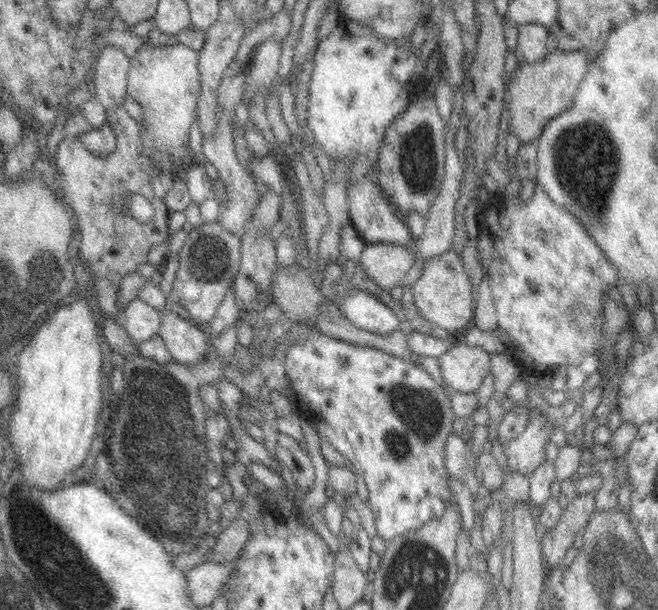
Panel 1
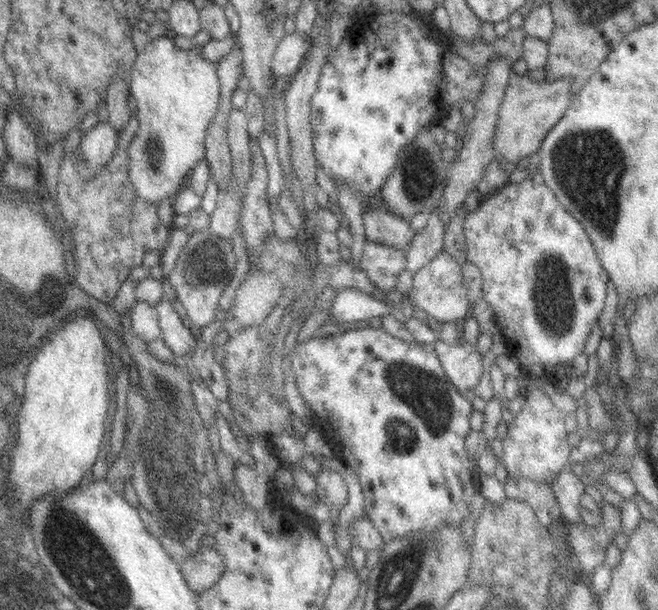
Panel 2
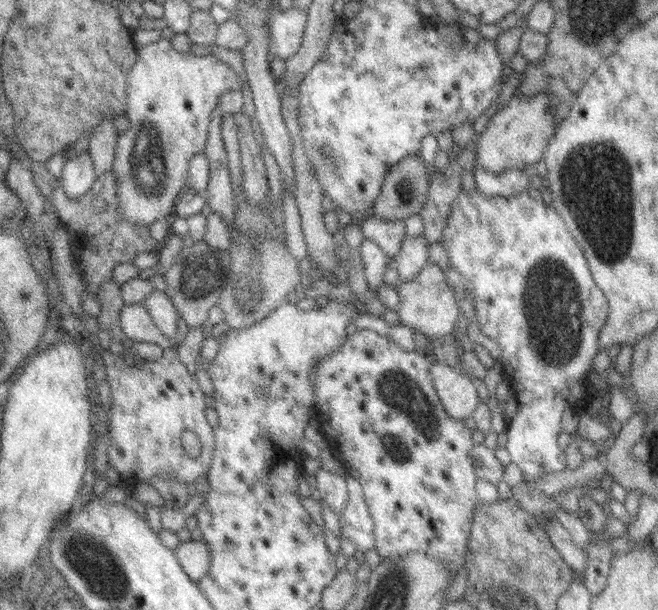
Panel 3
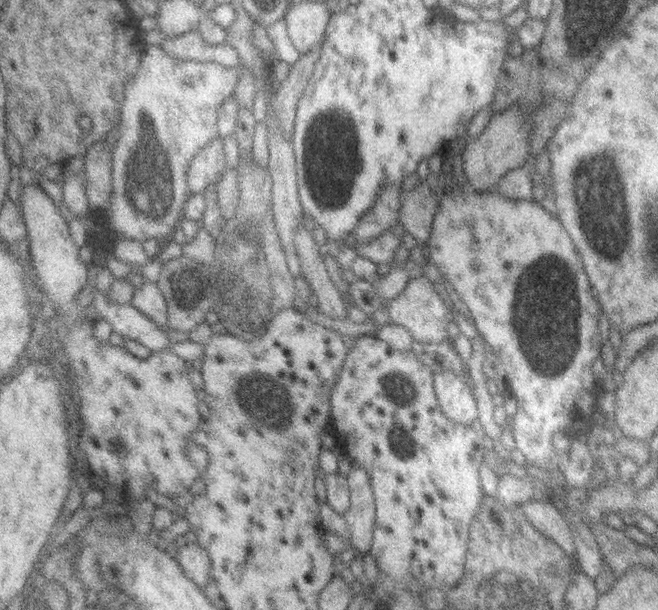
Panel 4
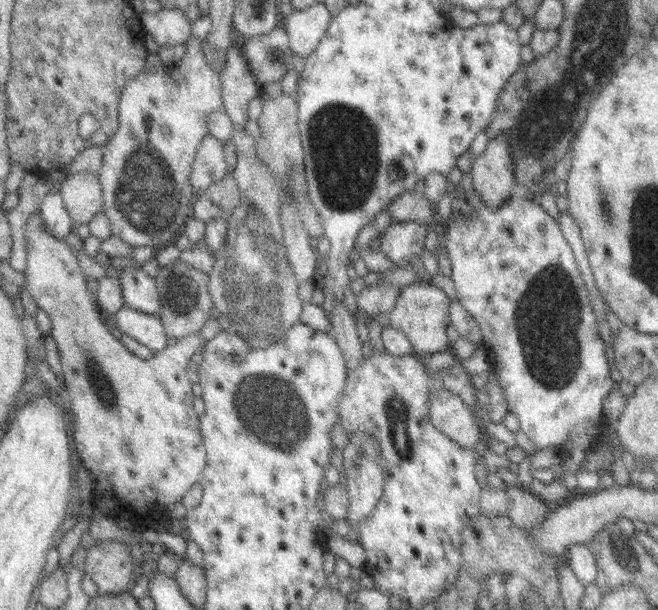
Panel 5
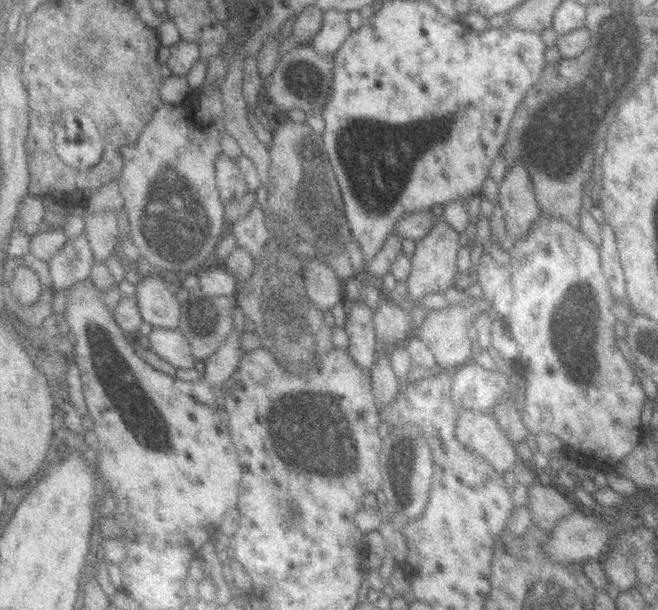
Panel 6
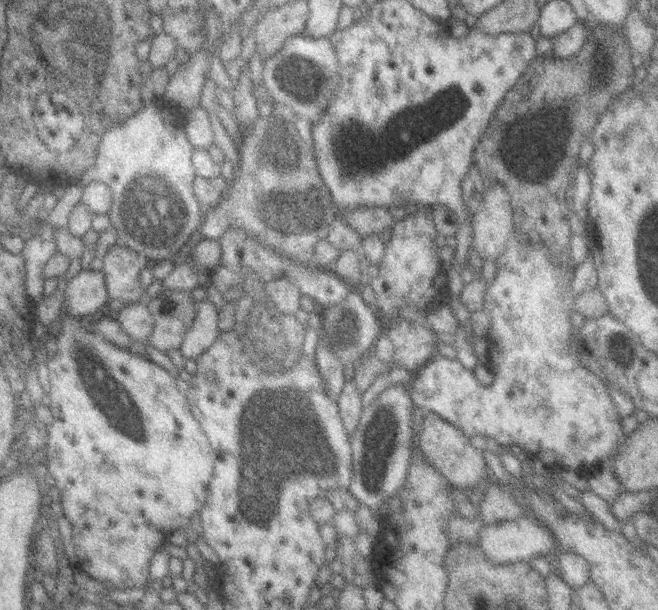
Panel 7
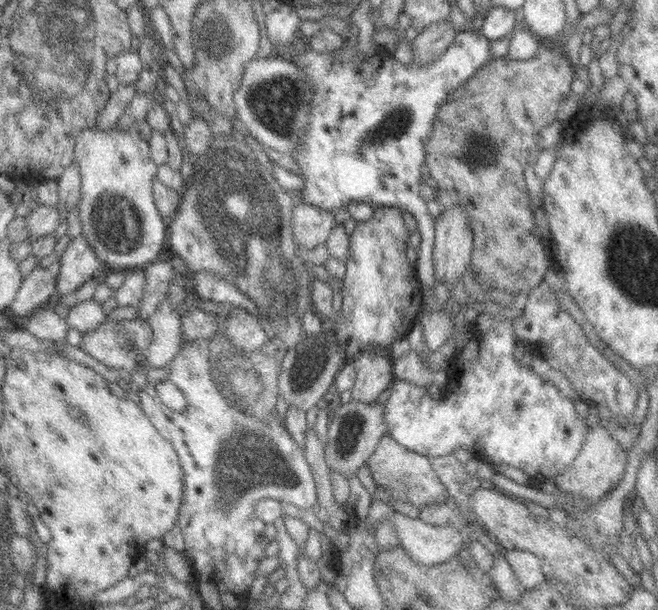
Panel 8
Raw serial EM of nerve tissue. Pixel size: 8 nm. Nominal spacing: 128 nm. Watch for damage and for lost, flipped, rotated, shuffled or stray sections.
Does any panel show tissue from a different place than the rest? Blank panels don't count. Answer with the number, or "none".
none

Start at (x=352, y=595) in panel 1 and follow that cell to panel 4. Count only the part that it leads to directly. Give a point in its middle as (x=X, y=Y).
(x=333, y=601)

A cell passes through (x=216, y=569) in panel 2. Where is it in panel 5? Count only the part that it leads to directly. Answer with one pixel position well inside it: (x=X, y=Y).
(x=191, y=581)

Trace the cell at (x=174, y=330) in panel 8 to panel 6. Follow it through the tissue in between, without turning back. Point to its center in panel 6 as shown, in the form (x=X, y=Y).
(x=172, y=471)

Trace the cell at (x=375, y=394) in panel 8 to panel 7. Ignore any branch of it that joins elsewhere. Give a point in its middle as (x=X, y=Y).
(x=414, y=345)

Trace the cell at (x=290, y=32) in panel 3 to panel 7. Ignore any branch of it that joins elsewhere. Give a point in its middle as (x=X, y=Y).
(x=324, y=6)

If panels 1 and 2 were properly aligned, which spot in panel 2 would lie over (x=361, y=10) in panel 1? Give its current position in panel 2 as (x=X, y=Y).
(x=370, y=25)

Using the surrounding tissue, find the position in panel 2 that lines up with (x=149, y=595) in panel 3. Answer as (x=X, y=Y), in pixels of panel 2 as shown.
(x=149, y=605)

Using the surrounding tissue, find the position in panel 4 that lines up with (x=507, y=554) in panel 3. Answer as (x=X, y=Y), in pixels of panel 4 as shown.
(x=510, y=553)

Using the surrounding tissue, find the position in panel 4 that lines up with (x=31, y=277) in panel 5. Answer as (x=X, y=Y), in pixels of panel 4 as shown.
(x=35, y=277)

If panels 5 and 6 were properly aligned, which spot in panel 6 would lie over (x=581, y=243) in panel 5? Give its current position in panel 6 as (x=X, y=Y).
(x=607, y=244)

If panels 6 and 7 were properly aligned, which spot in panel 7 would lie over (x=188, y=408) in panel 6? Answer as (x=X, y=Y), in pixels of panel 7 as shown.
(x=155, y=389)

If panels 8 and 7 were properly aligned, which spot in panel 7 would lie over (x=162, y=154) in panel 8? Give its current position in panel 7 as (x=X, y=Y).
(x=198, y=148)

